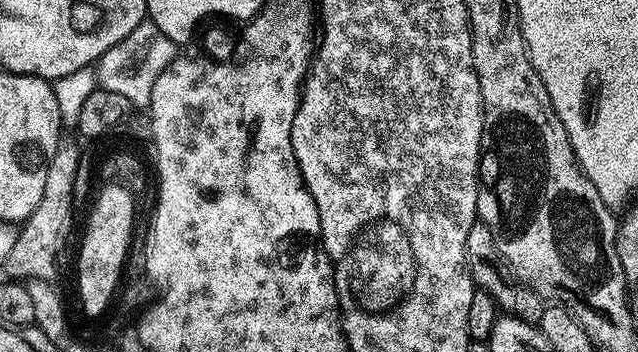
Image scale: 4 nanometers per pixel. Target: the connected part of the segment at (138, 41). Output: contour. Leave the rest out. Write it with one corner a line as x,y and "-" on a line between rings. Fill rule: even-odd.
147,19
101,56
95,67
98,86
105,90
115,89
119,91
119,95
131,97
130,106
134,108
148,108
155,80
176,55
177,46
174,42

